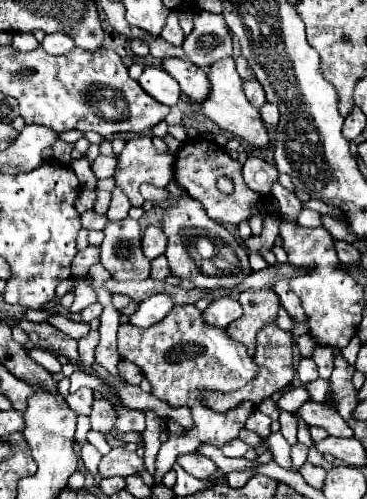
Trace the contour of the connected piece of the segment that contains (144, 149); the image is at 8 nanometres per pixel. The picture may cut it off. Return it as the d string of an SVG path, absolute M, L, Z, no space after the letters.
M135 136L127 140L123 152L119 154L119 164L115 170L117 188L125 190L131 206L143 206L145 198L139 186L149 182L159 188L167 188L173 178L173 154L159 154L153 148L151 136Z

